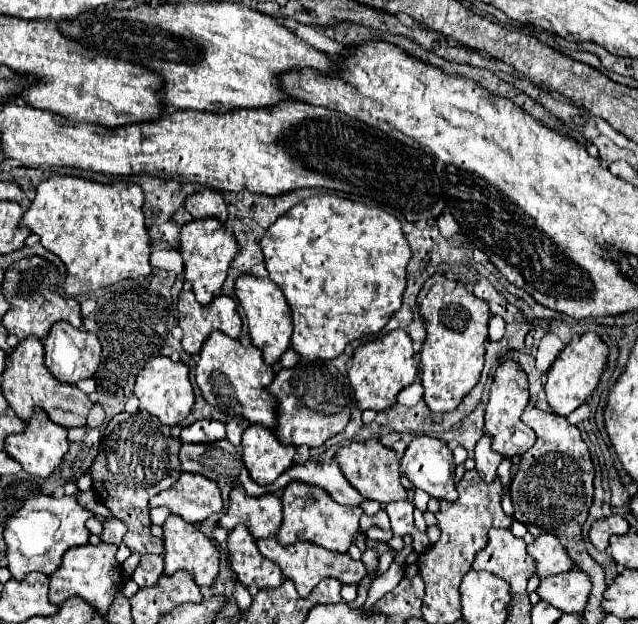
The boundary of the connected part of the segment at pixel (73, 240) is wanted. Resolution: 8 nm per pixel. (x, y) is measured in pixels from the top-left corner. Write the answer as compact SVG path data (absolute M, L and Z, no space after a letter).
M53 176L37 186L37 196L25 212L21 226L39 234L41 244L67 266L63 290L71 296L115 284L125 278L149 276L151 238L143 216L143 190L139 184L99 184L75 176Z

